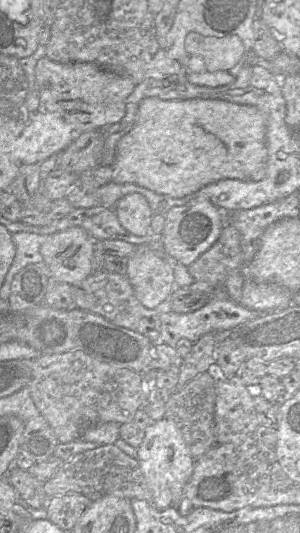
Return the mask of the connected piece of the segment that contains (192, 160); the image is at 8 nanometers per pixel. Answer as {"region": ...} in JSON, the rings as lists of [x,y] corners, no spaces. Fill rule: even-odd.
{"region":[[[143,99],[133,128],[117,144],[112,182],[133,183],[158,194],[182,198],[222,179],[256,182],[266,175],[266,120],[255,106],[214,99]]]}

